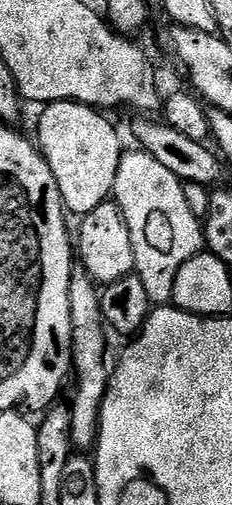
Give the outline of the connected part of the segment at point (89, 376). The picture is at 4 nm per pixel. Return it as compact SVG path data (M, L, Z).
M75 267L70 270L68 307L72 319L72 373L75 378L78 376L78 390L75 391L74 401L72 400L70 405L70 440L73 448L78 451L90 451L95 448L98 440L98 416L112 372L111 366L106 366L108 330L102 320L99 296L99 286L87 275L85 269Z

